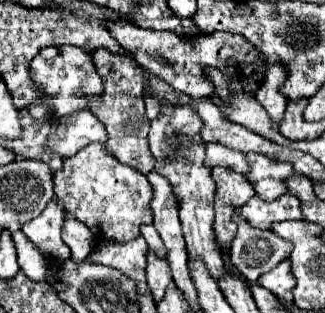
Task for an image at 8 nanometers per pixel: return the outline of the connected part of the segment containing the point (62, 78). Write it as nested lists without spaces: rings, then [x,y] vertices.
[[[49,46],[43,48],[29,66],[31,80],[35,88],[39,88],[41,100],[49,98],[53,104],[53,116],[67,116],[71,112],[79,112],[89,106],[91,98],[97,98],[103,94],[103,80],[95,70],[93,58],[89,52],[77,46]]]

